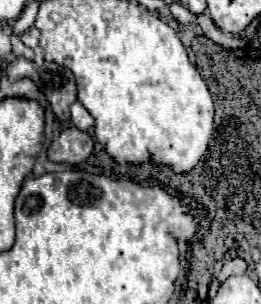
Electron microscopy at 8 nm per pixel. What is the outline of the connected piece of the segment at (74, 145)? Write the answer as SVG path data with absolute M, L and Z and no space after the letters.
M69 127L63 129L59 137L53 139L47 155L49 161L53 163L69 163L69 165L79 165L83 163L93 151L93 139L89 133Z

